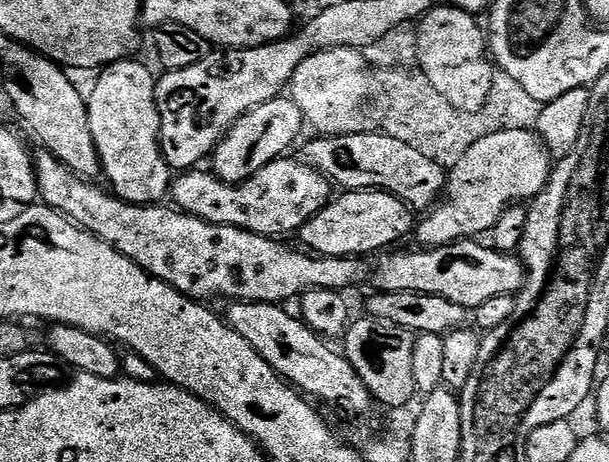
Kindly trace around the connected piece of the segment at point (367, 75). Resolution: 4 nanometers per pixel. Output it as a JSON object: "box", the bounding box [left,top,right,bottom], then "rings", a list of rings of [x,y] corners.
{"box":[291,47,376,136],"rings":[[[333,47],[331,50],[313,52],[302,61],[291,80],[294,102],[301,111],[302,120],[316,130],[318,136],[347,136],[351,133],[369,132],[376,128],[371,115],[371,101],[375,93],[376,72],[369,66],[368,58],[360,48]]]}

